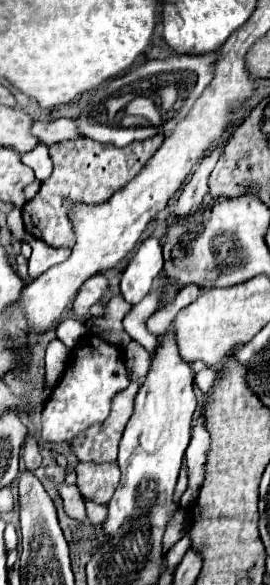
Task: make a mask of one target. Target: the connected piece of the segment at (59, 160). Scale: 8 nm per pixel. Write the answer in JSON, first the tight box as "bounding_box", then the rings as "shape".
{"bounding_box":[23,133,165,247],"shape":[[[157,133],[151,139],[145,141],[133,141],[127,147],[115,147],[97,143],[93,139],[75,139],[75,141],[63,141],[53,147],[49,147],[51,161],[55,165],[53,175],[41,183],[39,193],[25,203],[23,207],[23,221],[27,233],[33,237],[45,241],[51,247],[71,247],[75,245],[75,231],[71,225],[71,219],[67,217],[67,199],[79,201],[85,205],[99,205],[99,201],[107,201],[115,189],[123,189],[135,173],[153,157],[153,153],[163,143],[165,135]]]}

